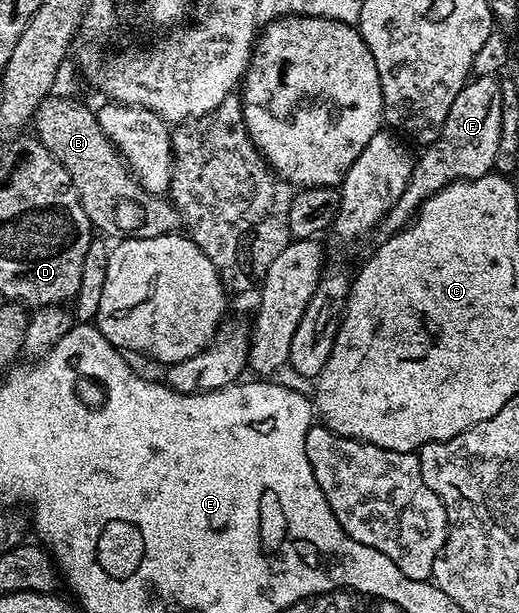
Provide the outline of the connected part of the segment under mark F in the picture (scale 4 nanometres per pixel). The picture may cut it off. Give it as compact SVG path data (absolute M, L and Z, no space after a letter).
M474 77L455 96L451 112L443 124L441 134L434 142L424 147L425 155L416 159L410 180L399 196L398 202L385 214L383 229L386 235L404 230L413 220L422 202L426 202L435 192L448 186L450 182L472 180L490 173L498 151L500 138L500 84L496 77Z

